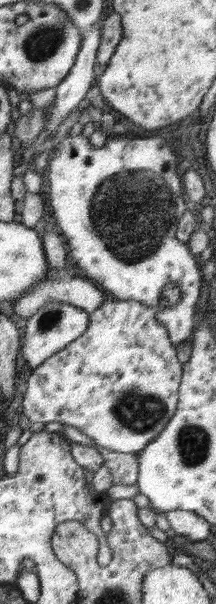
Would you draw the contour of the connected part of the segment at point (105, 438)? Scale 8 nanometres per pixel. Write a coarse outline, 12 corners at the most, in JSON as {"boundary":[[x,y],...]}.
{"boundary":[[107,299],[28,379],[22,413],[137,453],[182,364],[144,302]]}

